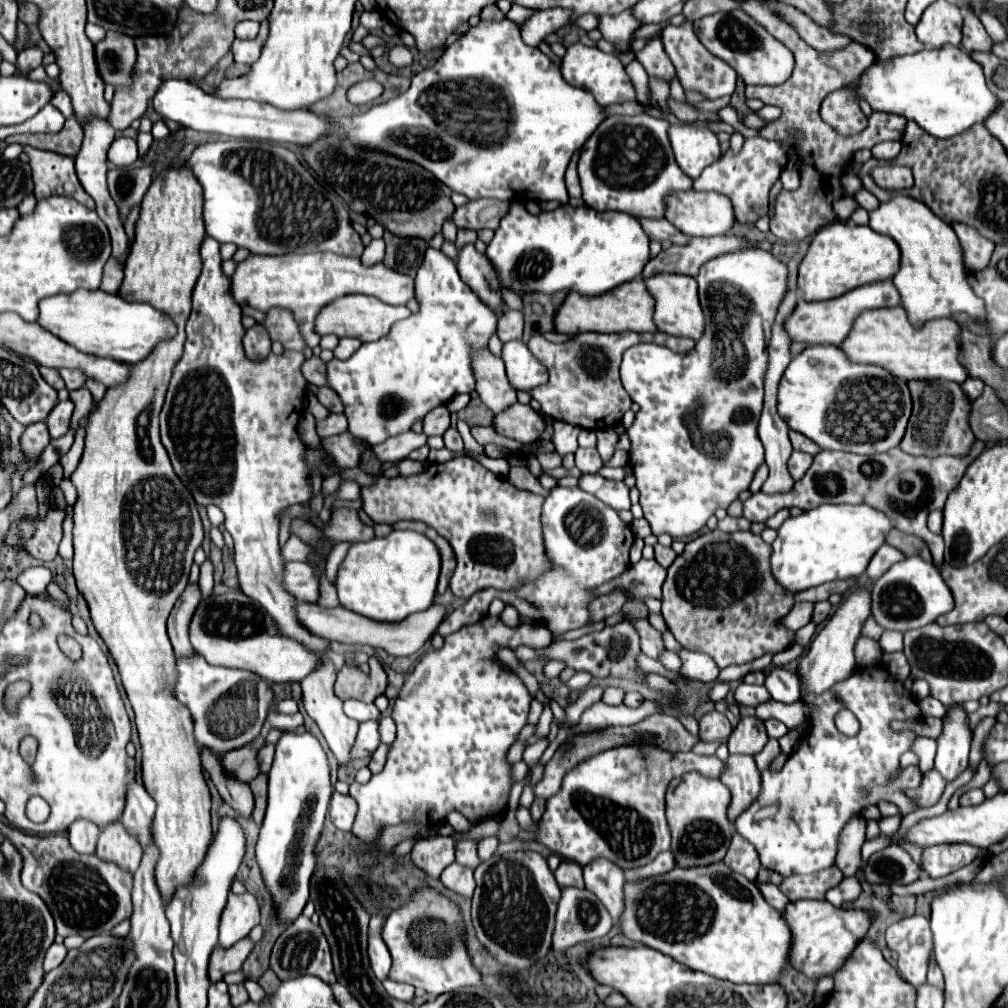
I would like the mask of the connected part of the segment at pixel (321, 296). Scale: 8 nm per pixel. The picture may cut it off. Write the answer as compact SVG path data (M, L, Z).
M311 252L311 254L287 254L287 256L249 256L247 260L239 262L233 278L231 278L231 292L235 302L249 304L261 312L267 312L271 306L283 306L293 310L295 320L301 328L301 334L309 348L315 348L321 340L321 336L315 332L315 318L325 308L325 304L331 304L333 300L347 296L347 294L369 294L377 296L379 300L387 304L407 304L409 298L413 298L413 278L401 272L395 272L393 268L387 268L385 262L367 266L359 256L335 256L333 252Z

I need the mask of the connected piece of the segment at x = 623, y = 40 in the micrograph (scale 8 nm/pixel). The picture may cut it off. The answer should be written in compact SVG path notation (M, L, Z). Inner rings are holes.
M623 10L621 14L601 16L599 18L599 30L601 30L601 34L603 34L605 40L609 40L609 42L613 42L617 46L617 54L629 50L631 34L639 26L641 24L631 16L631 10Z

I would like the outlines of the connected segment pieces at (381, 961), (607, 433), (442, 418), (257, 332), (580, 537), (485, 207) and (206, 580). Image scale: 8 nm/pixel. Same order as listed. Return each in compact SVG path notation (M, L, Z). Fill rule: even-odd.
M369 936L369 960L375 976L383 982L389 978L391 968L391 954L381 936Z
M611 428L597 432L597 452L599 452L599 456L601 456L603 462L609 462L611 460L611 456L615 454L617 442L619 442L619 436Z
M445 406L431 410L423 420L425 436L443 436L447 428L449 428L449 410Z
M255 324L247 330L247 334L243 336L243 350L245 356L255 362L263 362L271 354L271 340L261 324Z
M555 486L549 492L543 504L541 524L545 556L551 562L551 568L543 572L543 576L535 580L525 580L509 590L487 588L476 592L439 626L441 636L447 636L459 630L461 626L479 622L485 617L485 612L494 598L501 598L505 604L515 606L521 616L525 614L543 622L555 636L591 622L589 604L597 598L593 590L605 584L607 580L621 576L629 568L629 548L635 540L635 534L611 506L579 490L577 486Z
M491 198L469 200L465 206L459 206L453 214L453 222L457 228L481 230L481 228L497 228L499 220L509 212L509 202L499 202Z
M209 558L201 566L201 578L199 578L199 588L201 588L201 598L213 596L213 566Z

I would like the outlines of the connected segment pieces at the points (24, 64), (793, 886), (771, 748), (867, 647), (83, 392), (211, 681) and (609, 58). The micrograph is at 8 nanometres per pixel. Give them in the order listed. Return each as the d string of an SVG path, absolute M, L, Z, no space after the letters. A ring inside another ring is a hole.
M29 46L21 50L17 56L17 74L27 76L33 68L41 66L41 60L43 60L43 52L37 46Z
M827 868L827 870L819 870L813 874L795 874L795 876L787 876L783 878L783 882L779 884L779 888L783 890L783 894L795 902L801 898L811 898L811 900L823 900L825 892L833 886L837 886L837 882L843 880L843 874L839 872L839 868Z
M769 738L769 742L765 744L765 748L763 748L763 750L757 754L757 758L755 758L755 762L757 762L759 770L767 768L767 766L769 766L769 762L771 762L771 760L775 760L779 752L781 752L781 750L779 750L779 742L777 742L775 738Z
M861 636L861 640L855 644L855 660L857 666L873 666L881 662L881 648L875 640Z
M83 386L83 388L79 388L79 390L69 392L69 398L71 398L71 402L75 404L75 412L73 412L73 418L71 418L71 426L77 430L79 420L81 420L81 418L91 410L91 406L93 406L93 396L91 396L89 388Z
M199 654L177 658L173 694L193 716L197 744L219 752L241 748L257 738L273 700L273 688L261 676L239 668L219 668L207 664L207 660Z
M583 44L569 46L567 54L563 56L561 74L563 74L563 78L569 84L591 92L599 106L609 106L609 104L621 104L621 102L637 100L637 92L635 92L635 88L631 84L631 78L625 72L625 66L621 64L621 60L615 54L601 52L599 48L589 48L589 46L583 46Z

